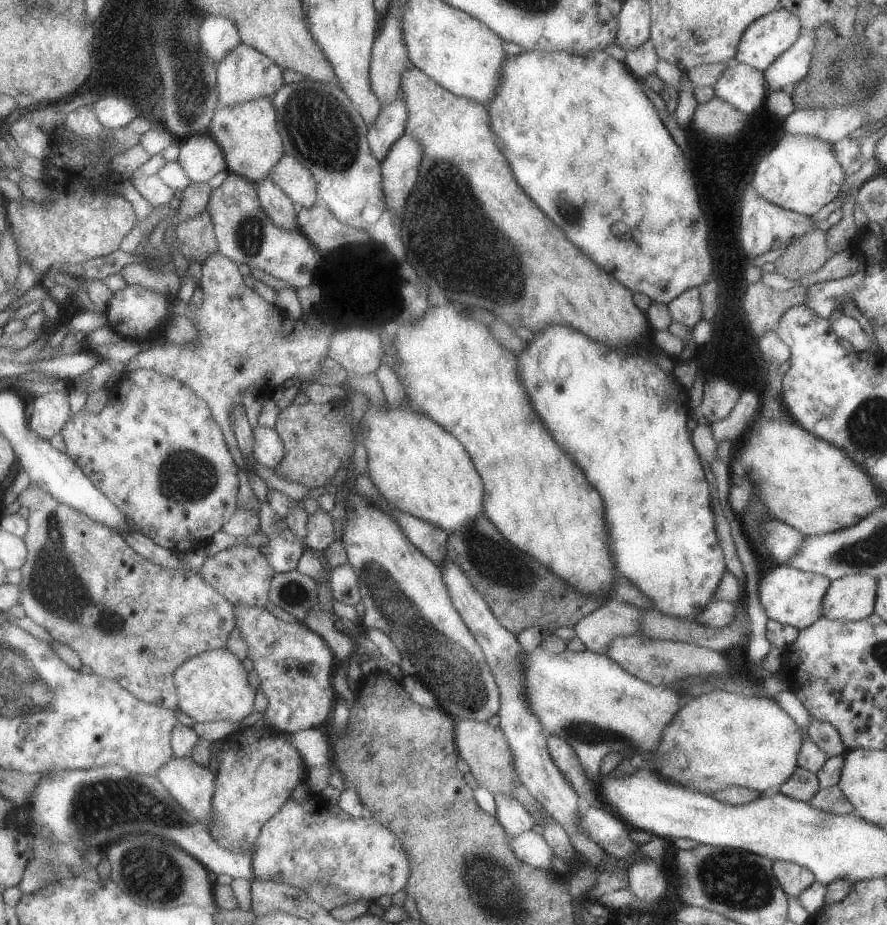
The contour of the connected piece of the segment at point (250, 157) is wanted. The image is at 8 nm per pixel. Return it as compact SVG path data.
M262 97L233 107L220 107L213 120L212 130L229 160L229 172L263 183L274 174L286 156L284 137L280 130L279 110L272 97Z

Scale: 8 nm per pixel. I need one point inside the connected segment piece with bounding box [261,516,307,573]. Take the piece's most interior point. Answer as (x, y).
(285, 550)

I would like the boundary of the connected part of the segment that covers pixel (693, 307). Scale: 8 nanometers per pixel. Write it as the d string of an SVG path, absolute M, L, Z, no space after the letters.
M701 287L689 288L667 305L673 320L688 326L690 329L703 319Z

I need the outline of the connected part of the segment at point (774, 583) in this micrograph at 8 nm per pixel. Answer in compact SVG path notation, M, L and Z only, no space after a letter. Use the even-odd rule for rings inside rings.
M772 565L762 571L759 580L759 601L766 616L780 624L805 629L822 616L822 601L831 580L822 575L804 572L790 565Z

